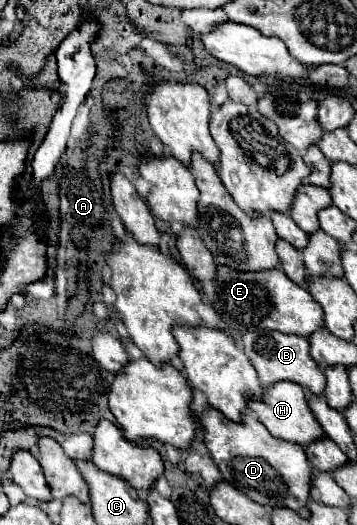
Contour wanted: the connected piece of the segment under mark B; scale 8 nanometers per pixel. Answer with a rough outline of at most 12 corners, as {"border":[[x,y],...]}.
{"border":[[247,331],[263,387],[293,381],[321,395],[325,375],[299,335]]}

